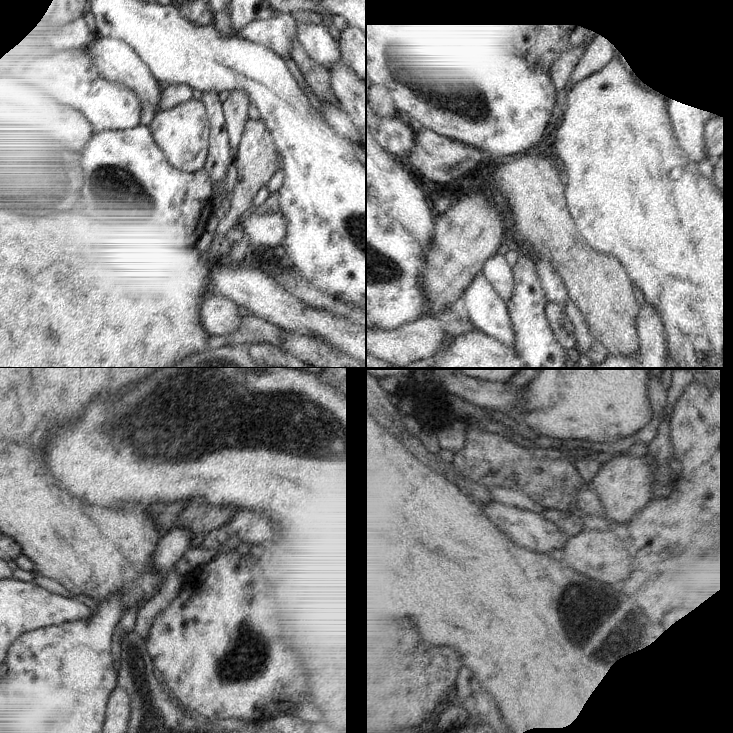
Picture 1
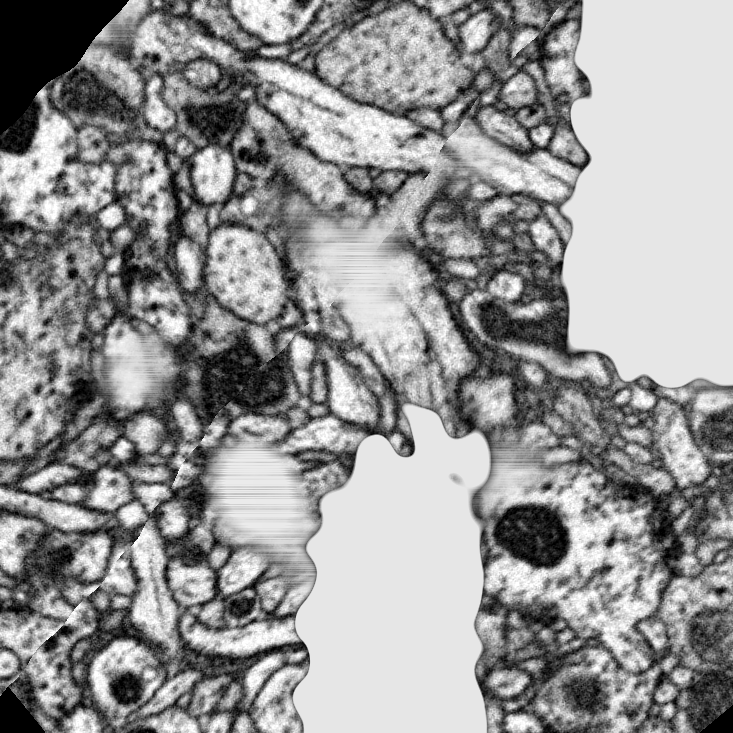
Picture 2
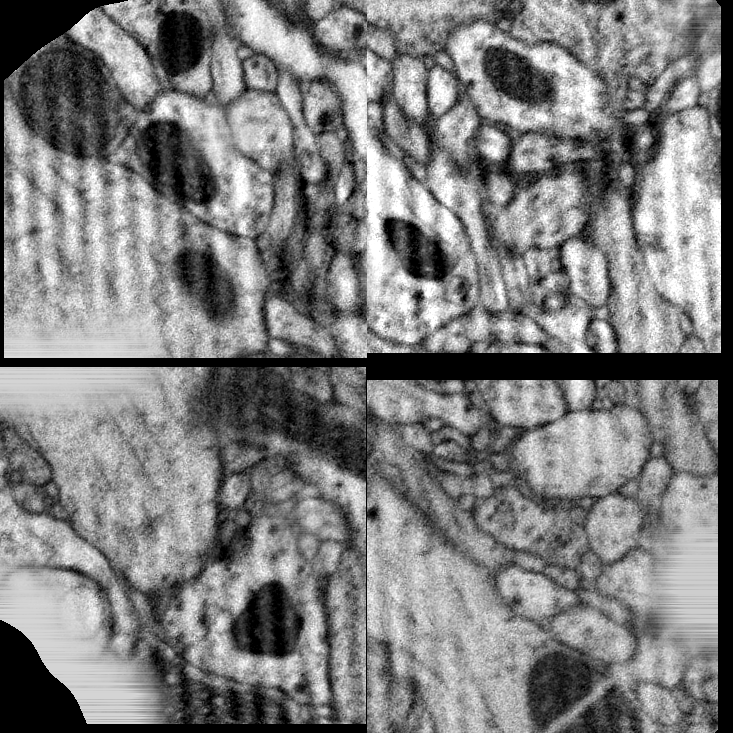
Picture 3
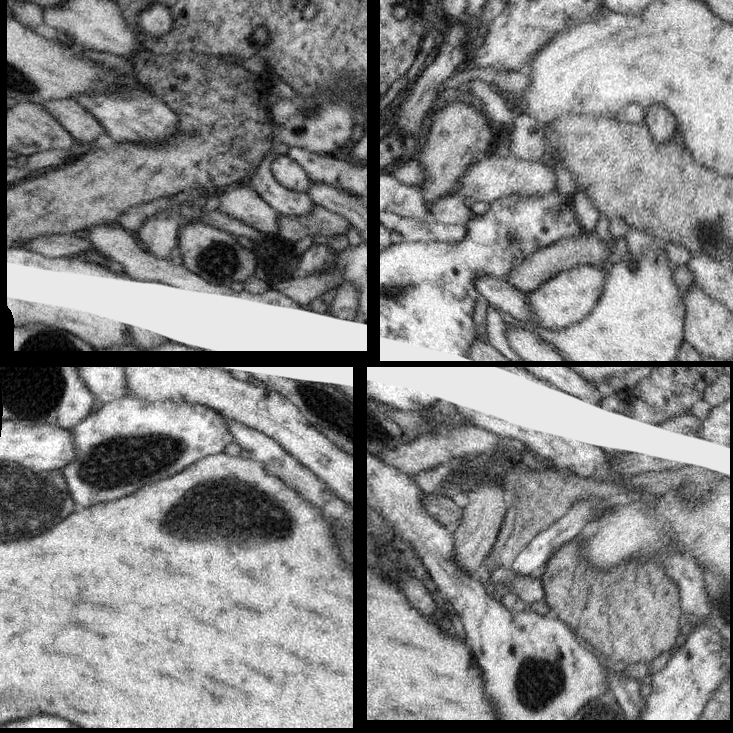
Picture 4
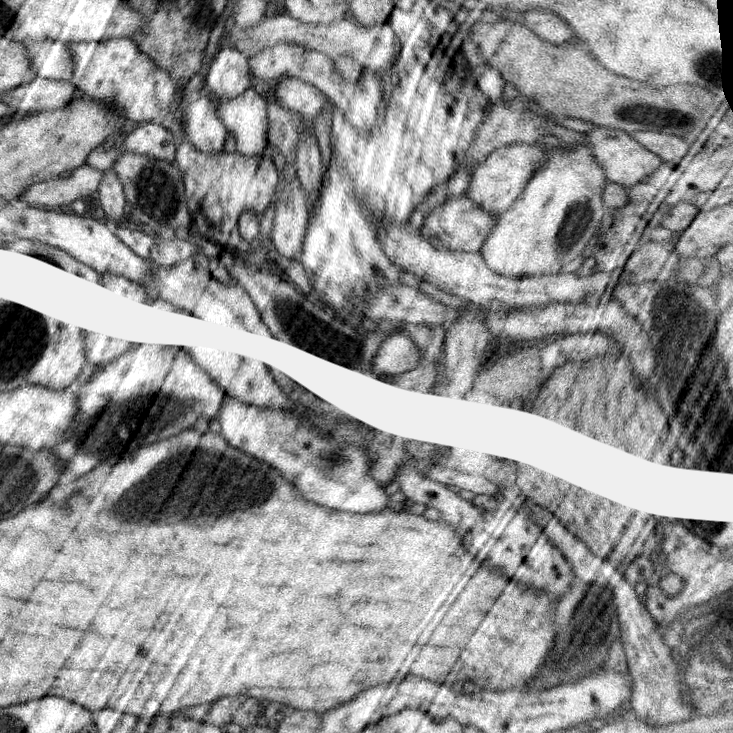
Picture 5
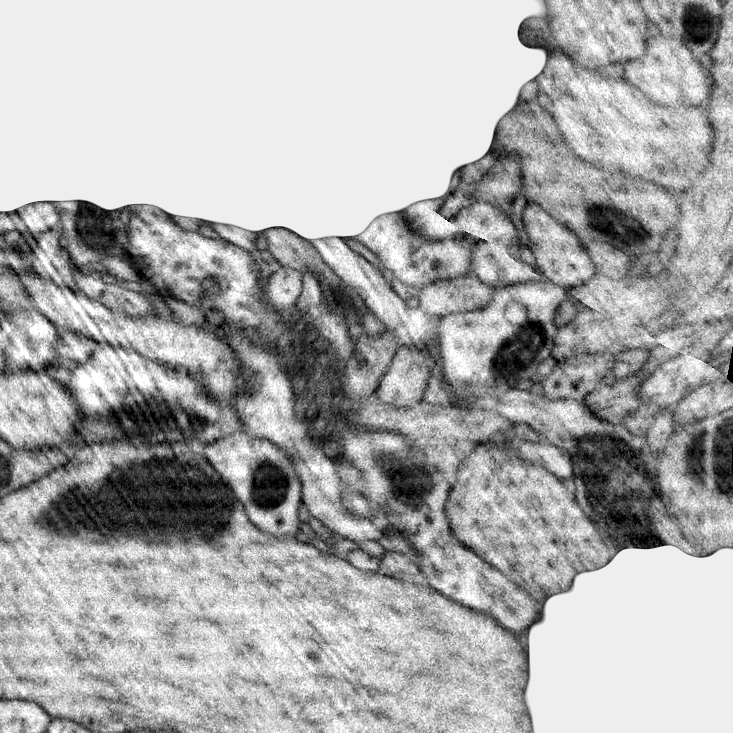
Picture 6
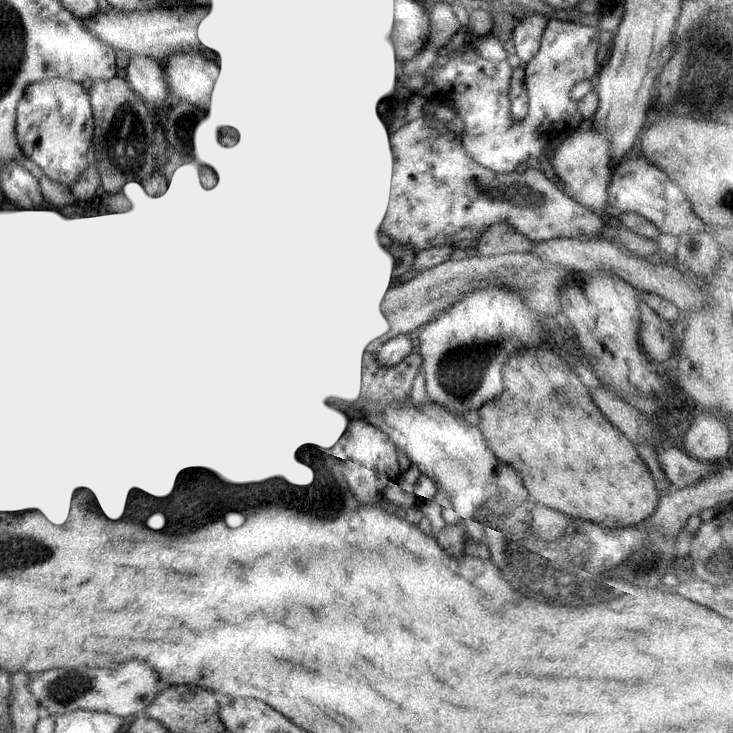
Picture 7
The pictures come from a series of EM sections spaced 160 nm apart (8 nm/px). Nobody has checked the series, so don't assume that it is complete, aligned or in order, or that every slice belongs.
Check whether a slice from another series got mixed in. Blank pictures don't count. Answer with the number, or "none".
2

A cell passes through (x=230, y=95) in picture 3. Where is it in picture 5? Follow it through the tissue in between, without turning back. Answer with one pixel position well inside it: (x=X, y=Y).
(x=99, y=342)

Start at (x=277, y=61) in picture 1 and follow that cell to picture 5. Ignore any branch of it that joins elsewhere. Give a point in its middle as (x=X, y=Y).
(x=436, y=90)

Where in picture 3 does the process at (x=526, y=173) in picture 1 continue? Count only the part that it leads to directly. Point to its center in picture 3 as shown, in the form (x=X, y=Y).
(x=647, y=335)

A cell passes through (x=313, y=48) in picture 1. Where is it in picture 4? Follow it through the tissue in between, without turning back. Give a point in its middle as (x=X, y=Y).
(x=286, y=202)

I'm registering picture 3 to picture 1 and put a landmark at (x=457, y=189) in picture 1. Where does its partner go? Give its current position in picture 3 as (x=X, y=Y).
(x=517, y=186)

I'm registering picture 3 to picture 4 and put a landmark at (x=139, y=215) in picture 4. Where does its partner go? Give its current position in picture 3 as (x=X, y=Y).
(x=328, y=17)

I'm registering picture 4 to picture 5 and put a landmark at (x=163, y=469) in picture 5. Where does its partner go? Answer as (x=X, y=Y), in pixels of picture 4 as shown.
(x=194, y=492)

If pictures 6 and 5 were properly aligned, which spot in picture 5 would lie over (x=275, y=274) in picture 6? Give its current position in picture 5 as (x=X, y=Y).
(x=288, y=195)

